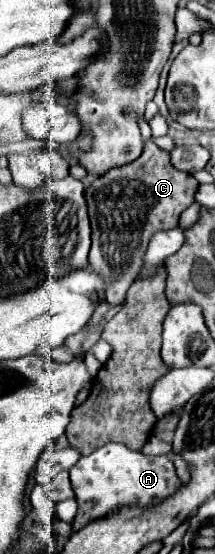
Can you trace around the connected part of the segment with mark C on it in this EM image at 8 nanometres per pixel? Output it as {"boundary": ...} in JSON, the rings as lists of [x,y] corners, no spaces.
{"boundary":[[[154,141],[144,143],[142,155],[122,167],[110,169],[108,173],[96,177],[92,185],[86,189],[86,205],[88,205],[88,217],[92,225],[92,249],[90,249],[90,265],[94,273],[100,273],[106,283],[106,299],[110,305],[122,305],[126,291],[138,277],[142,265],[144,265],[144,255],[148,249],[150,239],[160,233],[178,227],[178,217],[180,213],[194,203],[194,193],[198,191],[198,181],[190,173],[178,171],[170,163],[170,153],[160,149]]]}

